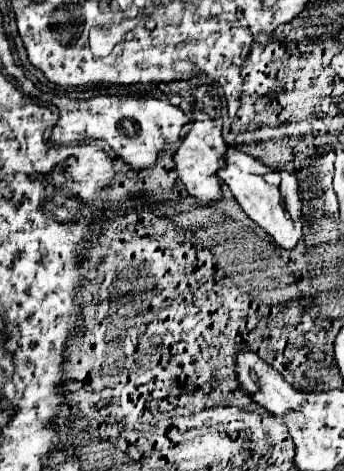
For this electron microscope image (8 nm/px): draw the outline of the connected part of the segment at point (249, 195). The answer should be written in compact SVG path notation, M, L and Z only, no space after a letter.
M229 146L225 154L225 168L217 172L217 176L229 186L237 202L241 204L243 212L257 222L281 248L291 250L303 236L303 220L301 220L301 194L299 194L299 180L289 172L275 172L275 184L265 182L265 174L271 172L265 164L239 152L237 148Z

